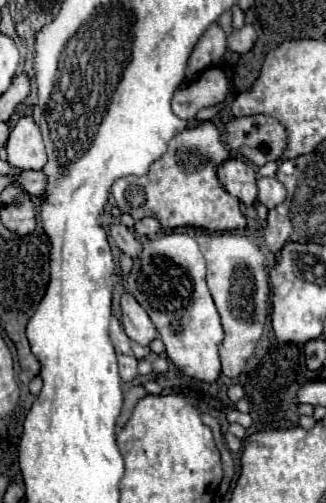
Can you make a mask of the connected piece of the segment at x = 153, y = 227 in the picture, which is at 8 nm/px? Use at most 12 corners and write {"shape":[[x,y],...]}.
{"shape":[[144,217],[136,223],[136,233],[154,237],[162,231],[156,217]]}

